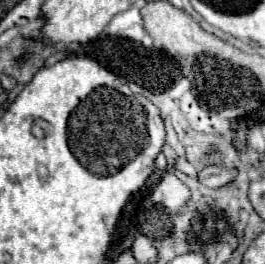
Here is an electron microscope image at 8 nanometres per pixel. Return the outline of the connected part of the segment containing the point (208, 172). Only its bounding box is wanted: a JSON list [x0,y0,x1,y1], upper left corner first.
[199,166,237,188]

